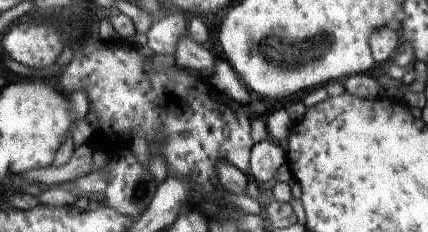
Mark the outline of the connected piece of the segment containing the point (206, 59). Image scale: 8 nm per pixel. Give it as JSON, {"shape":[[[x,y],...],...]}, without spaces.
{"shape":[[[187,34],[178,41],[174,55],[178,68],[197,70],[206,78],[213,76],[216,71],[214,57],[203,46],[194,43]]]}

